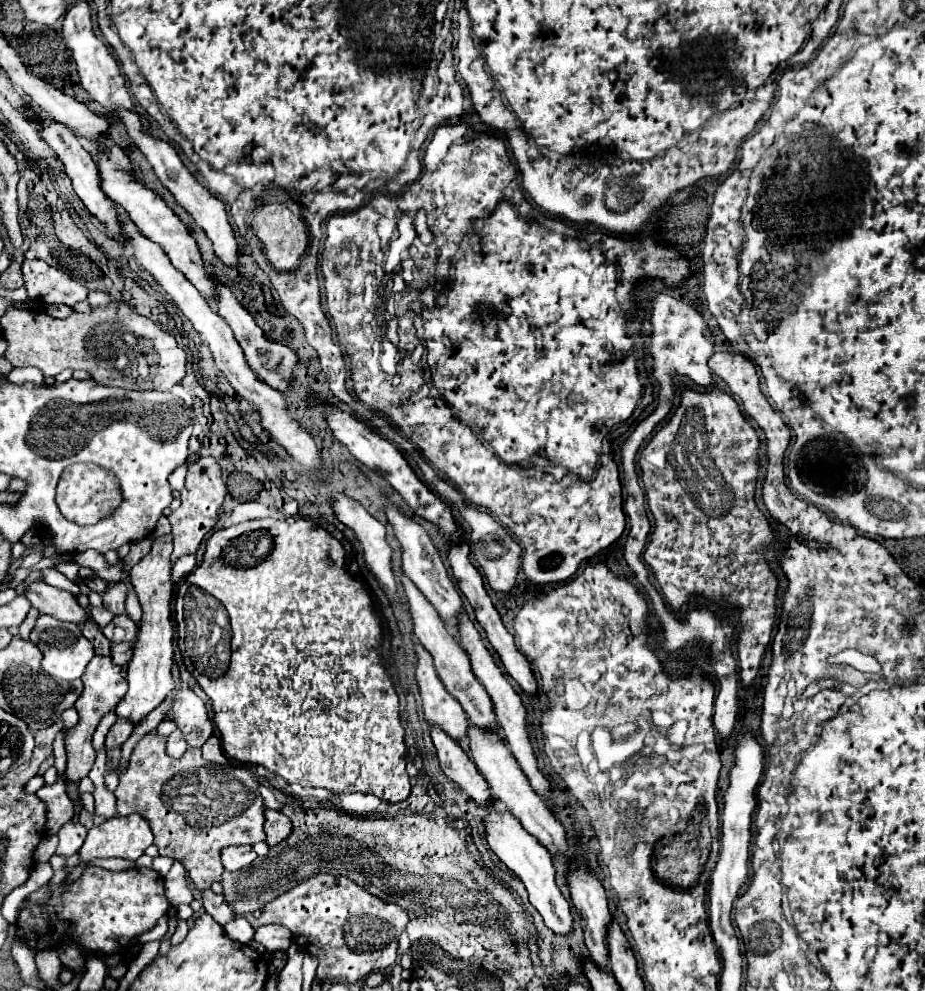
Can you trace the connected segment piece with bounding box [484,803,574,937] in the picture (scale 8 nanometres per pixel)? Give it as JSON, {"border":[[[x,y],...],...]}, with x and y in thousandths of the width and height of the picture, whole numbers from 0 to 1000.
{"border":[[[532,812],[525,822],[523,822],[523,830],[525,830],[525,847],[530,857],[538,863],[538,867],[551,877],[556,879],[562,889],[566,891],[571,903],[573,903],[573,911],[582,917],[582,921],[588,925],[588,931],[592,937],[597,937],[603,946],[614,946],[618,943],[618,921],[616,921],[616,911],[612,909],[612,905],[608,903],[608,899],[601,893],[599,887],[599,875],[597,875],[597,865],[592,863],[592,859],[575,845],[571,843],[560,826],[554,826],[554,822],[549,822],[547,814],[541,812]]]}

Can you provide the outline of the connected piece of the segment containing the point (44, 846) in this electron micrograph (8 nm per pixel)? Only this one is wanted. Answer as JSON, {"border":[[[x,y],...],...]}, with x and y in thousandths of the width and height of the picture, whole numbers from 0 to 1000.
{"border":[[[56,843],[48,847],[51,848],[44,848],[37,861],[36,867],[38,871],[52,870],[55,864],[59,862],[64,849],[62,843]]]}

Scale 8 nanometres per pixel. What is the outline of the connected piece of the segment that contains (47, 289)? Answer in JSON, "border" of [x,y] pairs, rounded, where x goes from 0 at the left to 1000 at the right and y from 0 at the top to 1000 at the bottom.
{"border":[[[26,261],[24,275],[32,302],[78,310],[95,300],[95,292],[91,288],[82,286],[69,273],[54,269],[50,263]]]}

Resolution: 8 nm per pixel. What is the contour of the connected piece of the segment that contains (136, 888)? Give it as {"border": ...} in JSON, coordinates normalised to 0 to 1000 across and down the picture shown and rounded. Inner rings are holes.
{"border":[[[99,873],[80,891],[63,893],[48,913],[28,907],[19,921],[15,948],[28,950],[37,960],[65,958],[69,950],[76,950],[78,954],[102,964],[128,962],[147,946],[162,939],[184,917],[177,899],[177,887],[169,883],[171,881],[166,877],[145,875],[138,879],[117,879]],[[43,927],[48,927],[48,933],[54,929],[54,937],[48,941],[43,937]]]}

